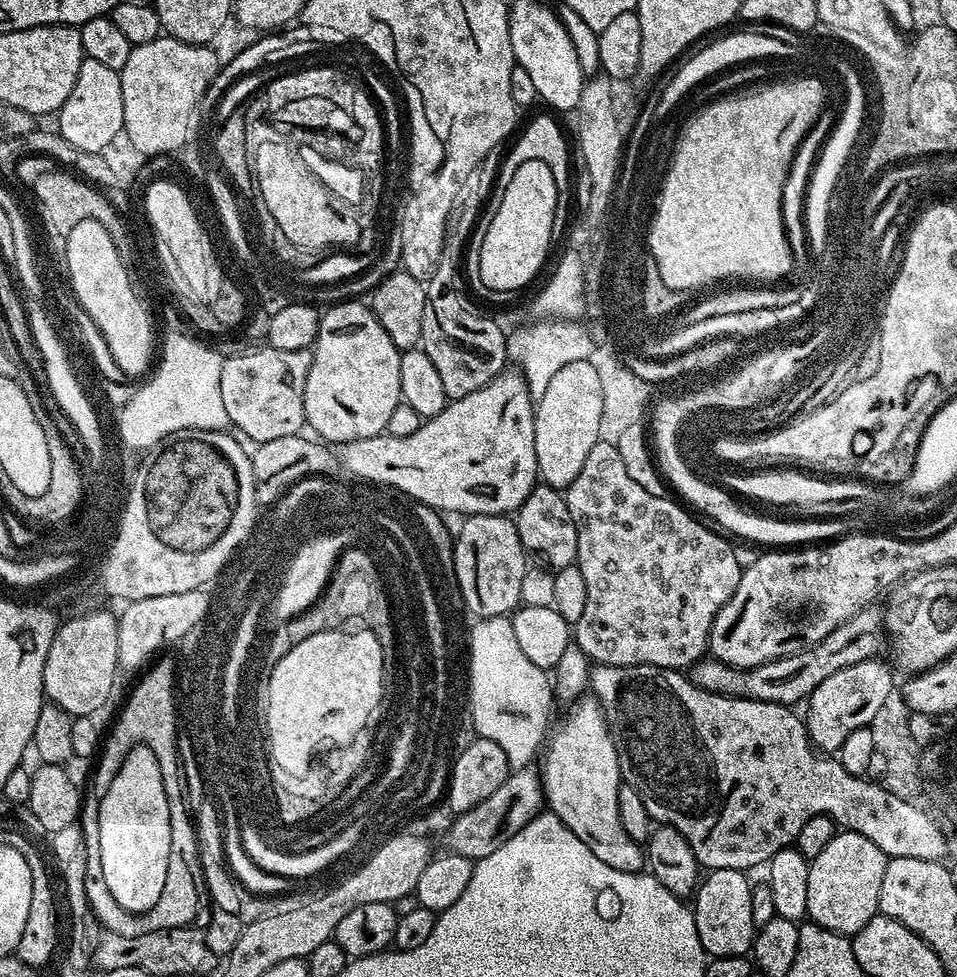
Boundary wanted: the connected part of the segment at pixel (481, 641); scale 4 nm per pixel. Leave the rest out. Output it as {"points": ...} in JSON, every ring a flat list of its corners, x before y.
{"points":[[507,615,486,617,483,622,480,623,480,628,474,629,474,663,472,664,472,672,472,696,475,700,473,700,470,705,475,735,480,738,498,742,498,746,502,746,502,750,508,756,509,765,527,765,529,761,531,761,528,759,535,754,539,746,541,749,542,743,545,741,546,735,544,736,544,730,548,726,548,715,552,712,552,704,554,705,554,684,550,679,549,673,545,671,545,669,534,666,534,662,530,662,530,658,526,658,526,654,522,654,522,646,518,646,518,641,514,636,514,626,510,623]]}

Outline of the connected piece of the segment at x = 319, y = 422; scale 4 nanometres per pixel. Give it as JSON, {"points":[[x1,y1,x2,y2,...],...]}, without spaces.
{"points":[[348,300,334,305,328,313,325,311,311,354,304,391,307,427,312,427,321,441,333,445,351,440,365,442,371,436,381,435,388,427,390,414,394,414,394,406,402,403,401,349,390,342,390,334,386,334,371,307]]}

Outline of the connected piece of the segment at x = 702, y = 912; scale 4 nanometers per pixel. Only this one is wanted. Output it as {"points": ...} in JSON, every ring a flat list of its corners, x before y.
{"points":[[713,868,707,875,699,881,694,893,698,938,705,953,712,958,748,956,752,950,758,921,752,913,752,888,748,884,747,875,738,868]]}

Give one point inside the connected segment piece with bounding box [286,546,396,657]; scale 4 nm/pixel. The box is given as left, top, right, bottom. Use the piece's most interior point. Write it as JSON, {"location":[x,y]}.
{"location":[354,591]}

